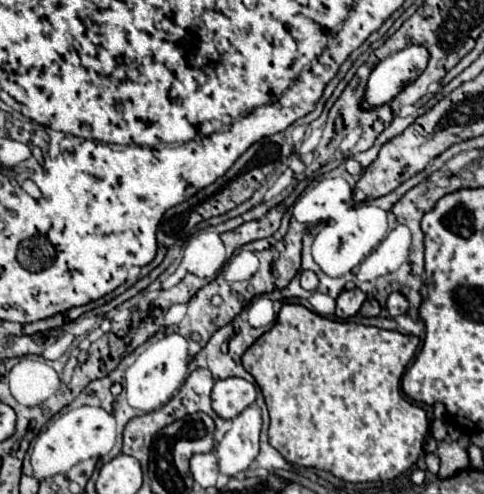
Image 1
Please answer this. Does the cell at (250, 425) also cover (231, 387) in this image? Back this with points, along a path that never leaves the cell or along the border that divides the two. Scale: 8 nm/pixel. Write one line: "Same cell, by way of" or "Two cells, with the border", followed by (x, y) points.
Two cells, with the border (230, 420), (236, 418), (238, 414), (241, 414), (244, 410), (246, 410), (246, 408), (251, 407), (251, 405), (255, 403)

